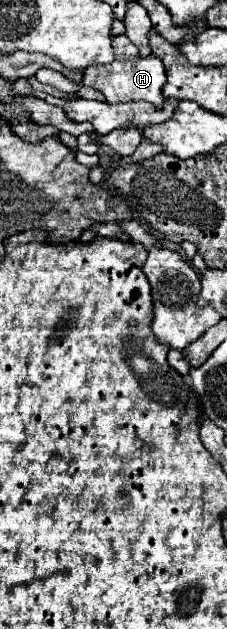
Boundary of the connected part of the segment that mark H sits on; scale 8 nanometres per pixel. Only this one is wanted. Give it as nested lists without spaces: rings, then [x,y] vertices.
[[[125,34],[113,36],[113,50],[115,50],[115,60],[111,64],[103,64],[103,66],[97,66],[97,68],[87,68],[85,74],[83,74],[83,84],[103,92],[107,104],[149,102],[155,108],[161,108],[165,104],[163,86],[167,82],[163,62],[155,56],[141,58],[139,50],[129,42],[129,38]]]

